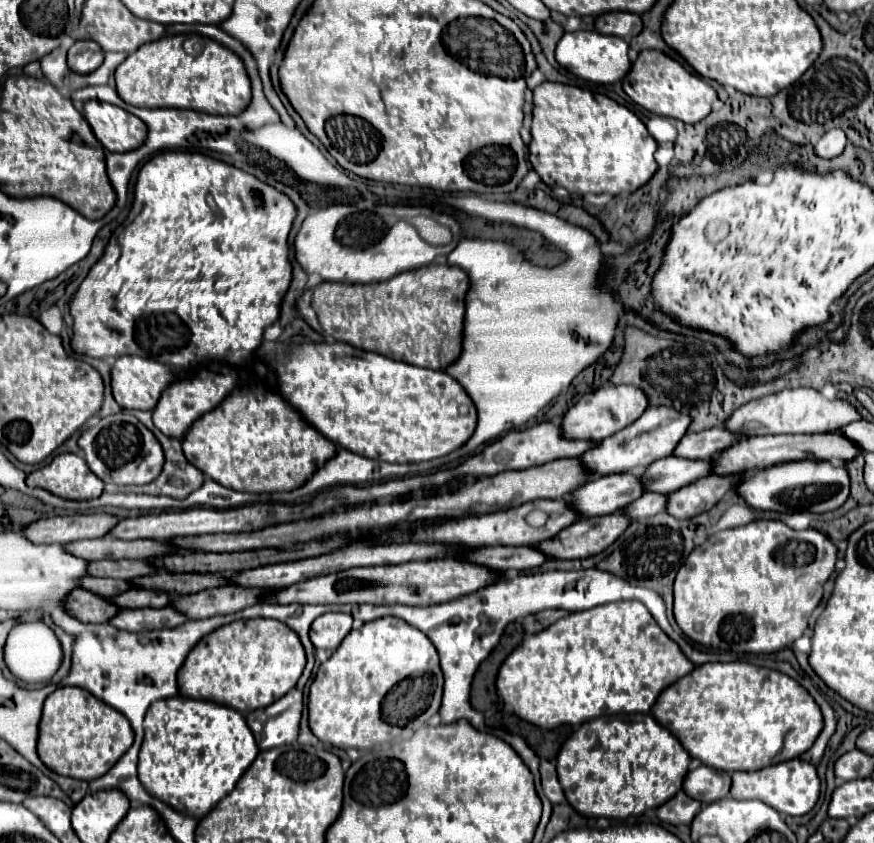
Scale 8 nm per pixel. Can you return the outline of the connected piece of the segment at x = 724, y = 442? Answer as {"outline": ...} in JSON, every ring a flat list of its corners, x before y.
{"outline":[[713,427,701,433,691,433,685,435,677,449,673,451,675,457,689,457,689,459,701,459,701,457,717,457,723,449,733,445,735,441,745,439,743,435,735,435,725,431,723,427]]}

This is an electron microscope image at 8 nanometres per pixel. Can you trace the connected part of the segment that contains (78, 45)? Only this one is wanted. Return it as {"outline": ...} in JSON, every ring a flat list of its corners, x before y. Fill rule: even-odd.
{"outline":[[81,39,69,47,67,63,75,73,91,73,101,65,103,55,103,49,93,39]]}

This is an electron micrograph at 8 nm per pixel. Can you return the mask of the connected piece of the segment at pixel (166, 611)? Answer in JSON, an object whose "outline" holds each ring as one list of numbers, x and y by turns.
{"outline":[[173,607,161,609,119,609,117,617,113,617,111,625,123,631,153,631,153,629,171,629,181,625,185,615,177,613]]}

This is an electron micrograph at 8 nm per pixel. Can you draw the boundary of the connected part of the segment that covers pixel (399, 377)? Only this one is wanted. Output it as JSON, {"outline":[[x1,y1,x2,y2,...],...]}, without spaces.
{"outline":[[263,341,255,351,255,357,263,361,277,377,277,393,309,421,315,429,333,441,361,457,379,459,387,463,419,463,443,457,459,449,475,431,477,411,465,389,445,375,433,369,421,369,403,361,393,361,379,353,363,351,341,341,323,343,281,343]]}

